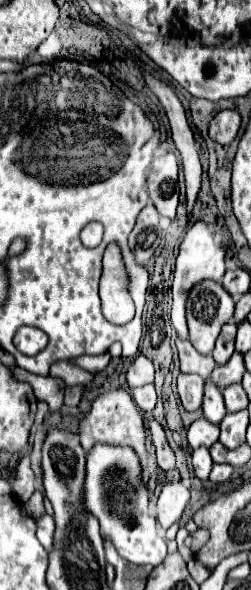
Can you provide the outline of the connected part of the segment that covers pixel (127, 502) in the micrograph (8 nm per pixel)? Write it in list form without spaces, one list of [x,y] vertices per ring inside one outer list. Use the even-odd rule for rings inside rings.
[[[94,443],[86,457],[84,511],[100,523],[100,535],[110,541],[120,557],[136,565],[160,565],[166,557],[166,541],[158,535],[156,515],[150,511],[150,491],[142,483],[142,467],[132,447]]]

